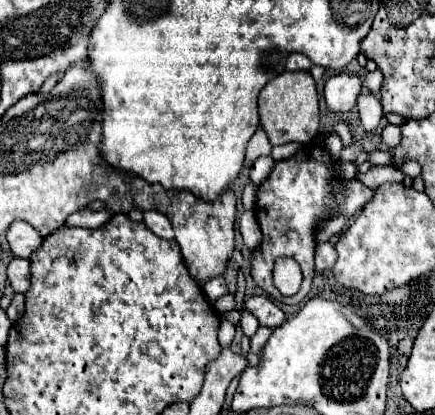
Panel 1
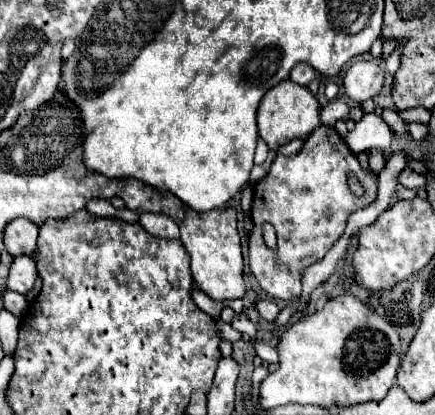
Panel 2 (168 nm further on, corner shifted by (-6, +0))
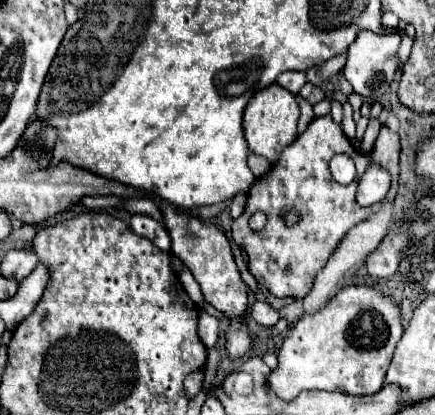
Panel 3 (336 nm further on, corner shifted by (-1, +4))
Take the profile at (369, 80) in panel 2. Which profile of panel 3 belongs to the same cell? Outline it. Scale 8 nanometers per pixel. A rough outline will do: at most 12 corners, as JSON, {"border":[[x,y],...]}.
{"border":[[358,33],[342,69],[364,99],[380,99],[398,69],[398,33]]}

